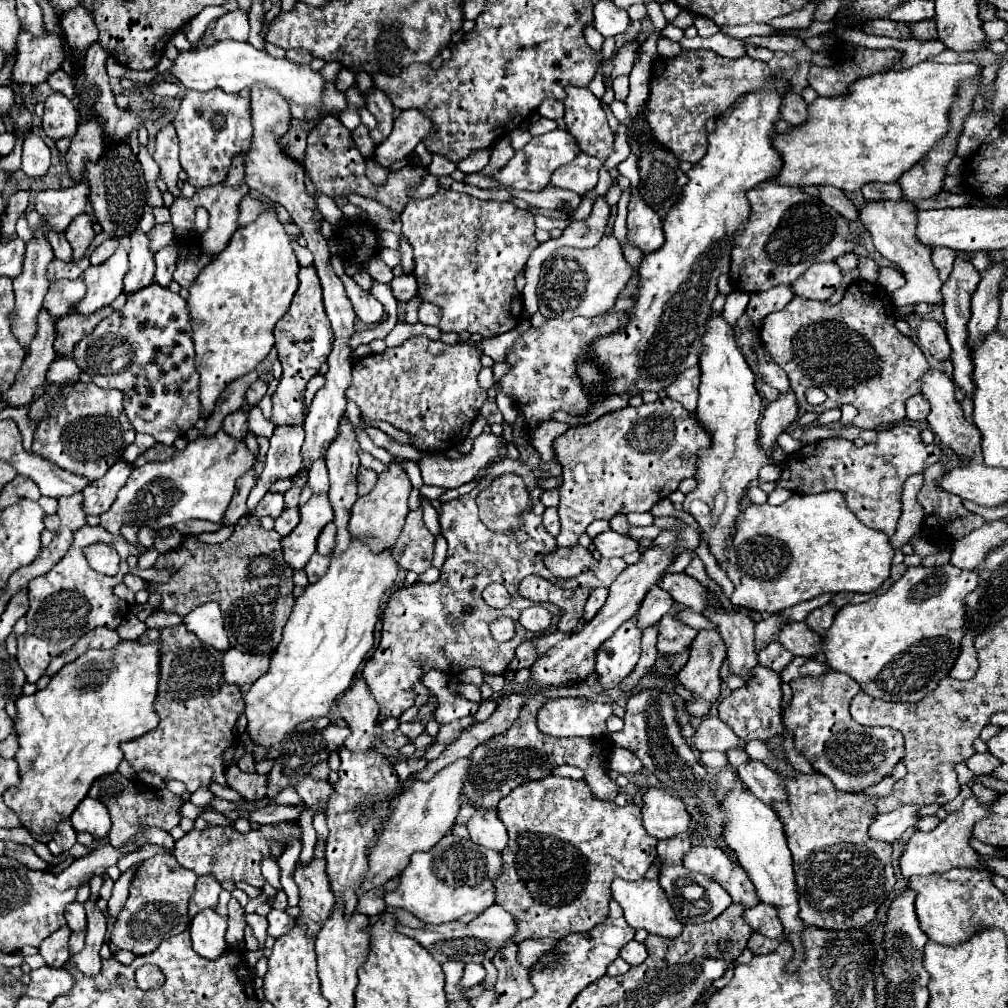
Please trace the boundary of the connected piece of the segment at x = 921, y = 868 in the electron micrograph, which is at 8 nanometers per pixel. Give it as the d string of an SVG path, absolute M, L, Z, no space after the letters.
M970 796L964 800L964 806L956 812L950 812L932 832L914 832L914 836L908 840L906 850L900 858L900 870L904 878L910 878L914 874L928 876L932 872L944 872L950 868L970 868L970 870L986 870L986 864L980 860L980 854L970 846L972 840L972 828L976 822L988 816L992 804L980 802L976 796Z

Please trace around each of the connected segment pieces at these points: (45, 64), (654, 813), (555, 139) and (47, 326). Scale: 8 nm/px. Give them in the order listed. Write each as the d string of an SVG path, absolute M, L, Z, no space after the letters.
M20 32L16 50L18 60L12 70L12 82L16 84L38 86L64 62L64 42L58 34L46 32L44 38L32 38Z
M648 788L642 796L644 828L658 840L668 840L688 830L690 814L686 804L662 788Z
M552 130L552 132L546 132L546 134L532 137L524 148L516 150L514 158L496 174L496 180L498 180L500 184L504 184L504 186L510 186L510 188L540 192L540 190L546 188L550 174L552 174L556 168L560 168L562 164L572 162L578 154L580 154L580 148L576 146L576 140L572 138L570 132Z
M40 310L36 326L38 332L28 346L24 366L8 394L2 394L2 402L6 406L28 408L34 402L34 392L46 384L46 372L56 360L56 352L52 348L56 338L56 320L48 314L48 310Z

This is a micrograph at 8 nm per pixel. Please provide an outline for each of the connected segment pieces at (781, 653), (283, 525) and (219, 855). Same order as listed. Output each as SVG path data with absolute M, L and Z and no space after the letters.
M772 642L764 650L758 652L758 662L762 666L768 666L768 668L776 670L776 672L782 672L792 662L792 658L794 656L780 642Z
M284 510L284 514L280 514L280 516L276 518L274 530L276 530L280 536L288 536L288 534L296 528L298 520L300 520L298 510Z
M296 822L290 824L268 824L262 826L262 830L250 830L248 834L240 834L234 826L226 826L226 828L210 828L210 830L192 830L188 834L184 834L184 838L176 840L174 846L174 856L178 860L180 866L186 866L188 870L194 870L198 876L204 874L214 874L220 882L222 880L232 880L232 882L248 882L250 886L262 888L266 884L266 880L260 874L260 860L264 856L270 856L268 850L268 838L276 838L282 844L288 842L290 836L300 836L300 828Z

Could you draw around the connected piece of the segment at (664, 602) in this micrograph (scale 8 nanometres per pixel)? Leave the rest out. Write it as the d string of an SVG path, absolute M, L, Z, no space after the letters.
M654 586L654 590L648 592L646 598L644 598L644 602L642 602L642 612L644 612L646 618L638 620L640 626L646 628L646 626L658 622L670 610L672 604L674 604L672 596L668 592L664 592L664 590L660 590L658 586Z

